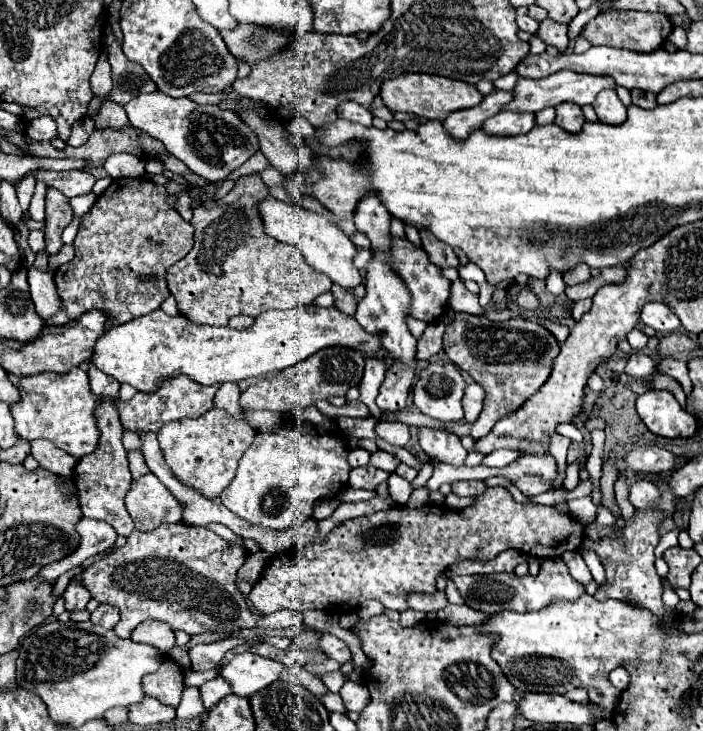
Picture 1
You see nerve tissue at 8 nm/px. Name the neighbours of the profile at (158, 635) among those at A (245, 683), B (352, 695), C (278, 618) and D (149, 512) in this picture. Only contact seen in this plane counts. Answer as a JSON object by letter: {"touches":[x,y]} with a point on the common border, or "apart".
{"A":"apart","B":"apart","C":{"touches":[152,619]},"D":"apart"}

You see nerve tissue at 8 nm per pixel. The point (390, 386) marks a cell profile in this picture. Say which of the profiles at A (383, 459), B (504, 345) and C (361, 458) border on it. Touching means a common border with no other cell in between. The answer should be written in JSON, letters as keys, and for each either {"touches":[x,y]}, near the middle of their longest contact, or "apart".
{"A":"apart","B":{"touches":[393,412]},"C":"apart"}

